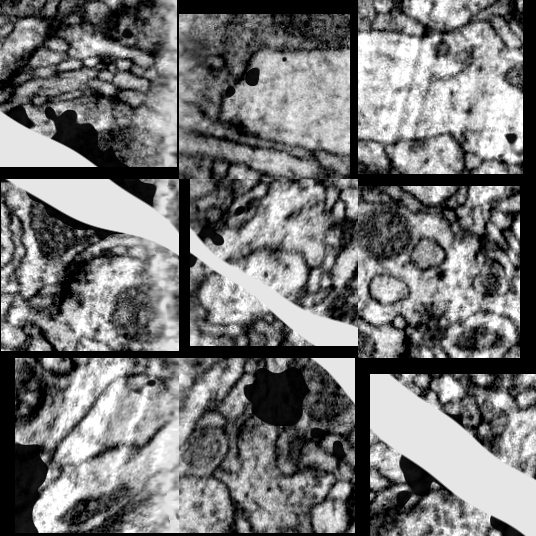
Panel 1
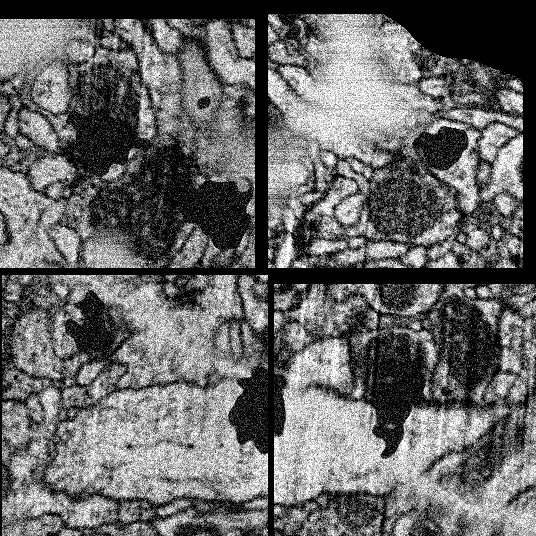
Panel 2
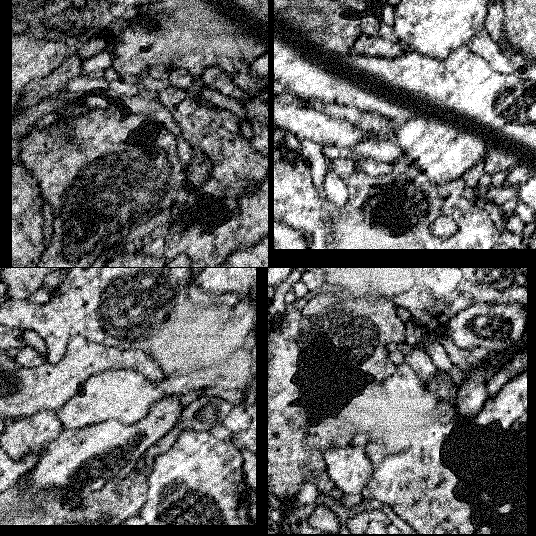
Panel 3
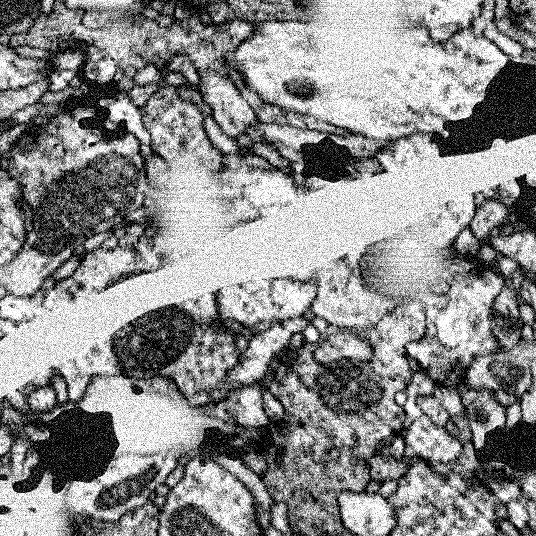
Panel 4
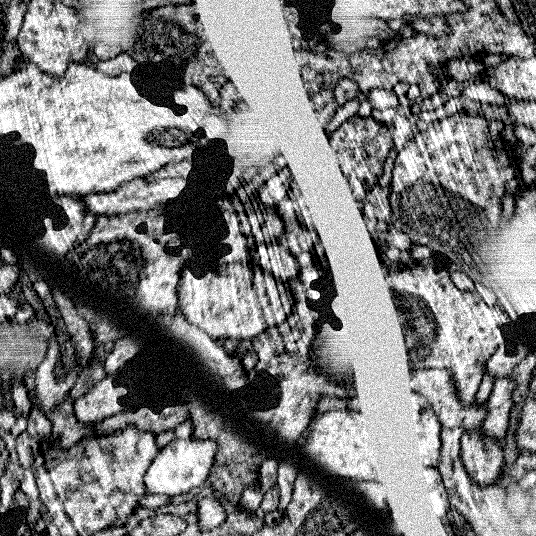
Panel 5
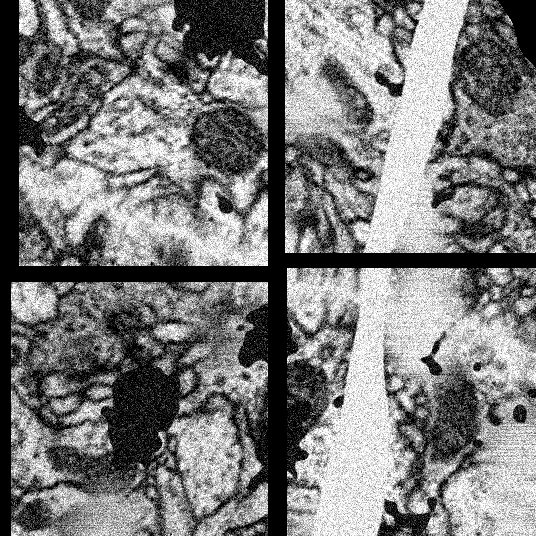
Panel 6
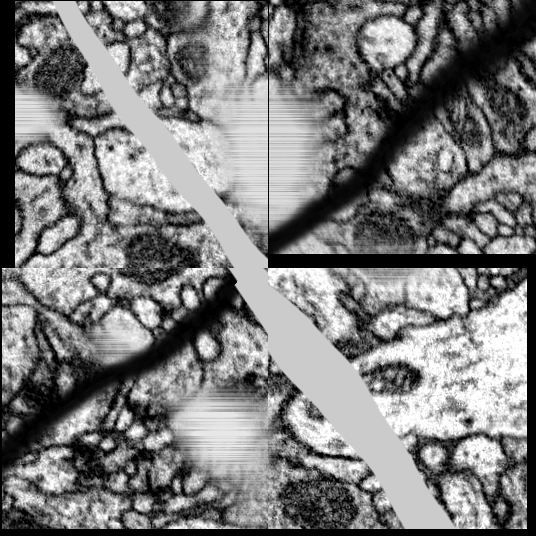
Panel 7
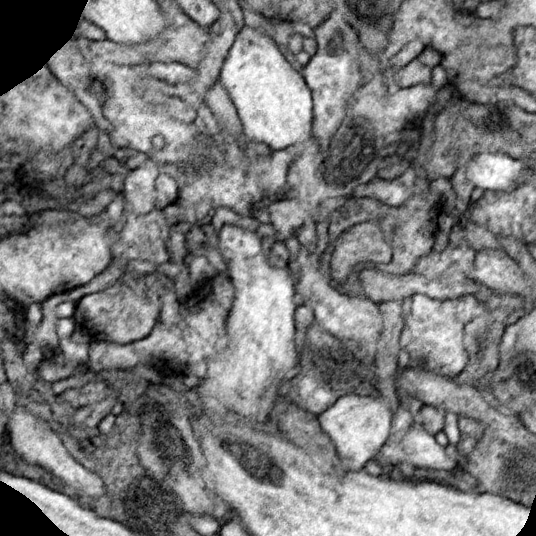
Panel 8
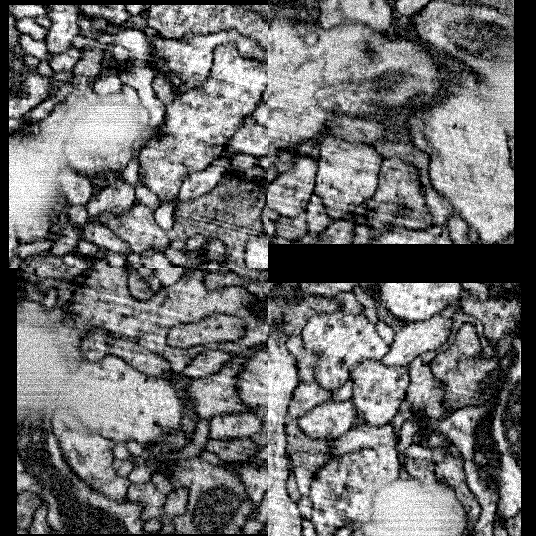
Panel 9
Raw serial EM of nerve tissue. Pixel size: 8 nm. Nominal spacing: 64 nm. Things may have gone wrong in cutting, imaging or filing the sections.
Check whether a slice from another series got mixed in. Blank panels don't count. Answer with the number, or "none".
2

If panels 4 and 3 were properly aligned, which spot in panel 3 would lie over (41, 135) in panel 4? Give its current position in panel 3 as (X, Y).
(66, 125)

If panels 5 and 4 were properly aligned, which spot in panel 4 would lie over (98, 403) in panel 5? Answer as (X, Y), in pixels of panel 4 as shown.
(447, 446)

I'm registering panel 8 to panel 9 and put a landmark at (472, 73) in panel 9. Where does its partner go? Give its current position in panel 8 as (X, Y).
(197, 428)

